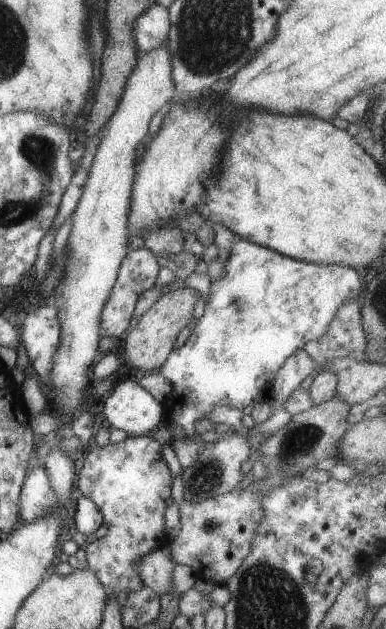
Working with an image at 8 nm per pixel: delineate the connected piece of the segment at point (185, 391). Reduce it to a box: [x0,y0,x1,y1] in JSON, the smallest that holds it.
[158,237,363,436]

